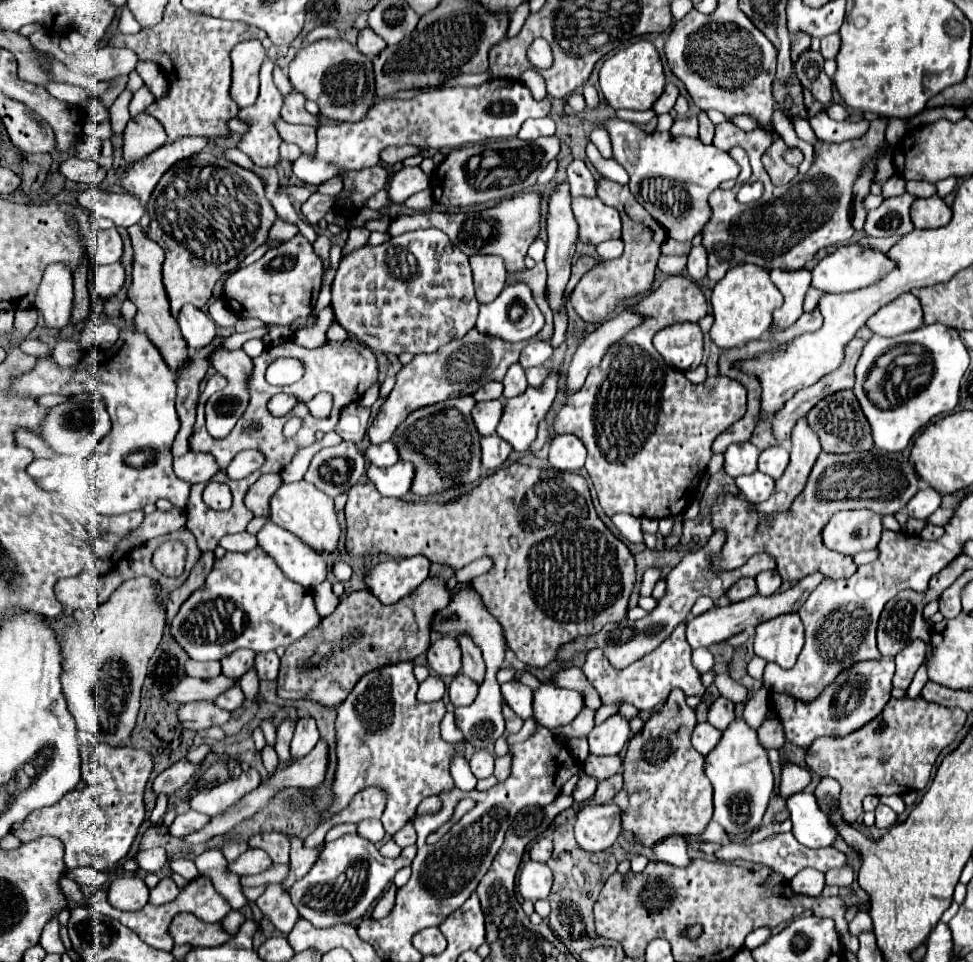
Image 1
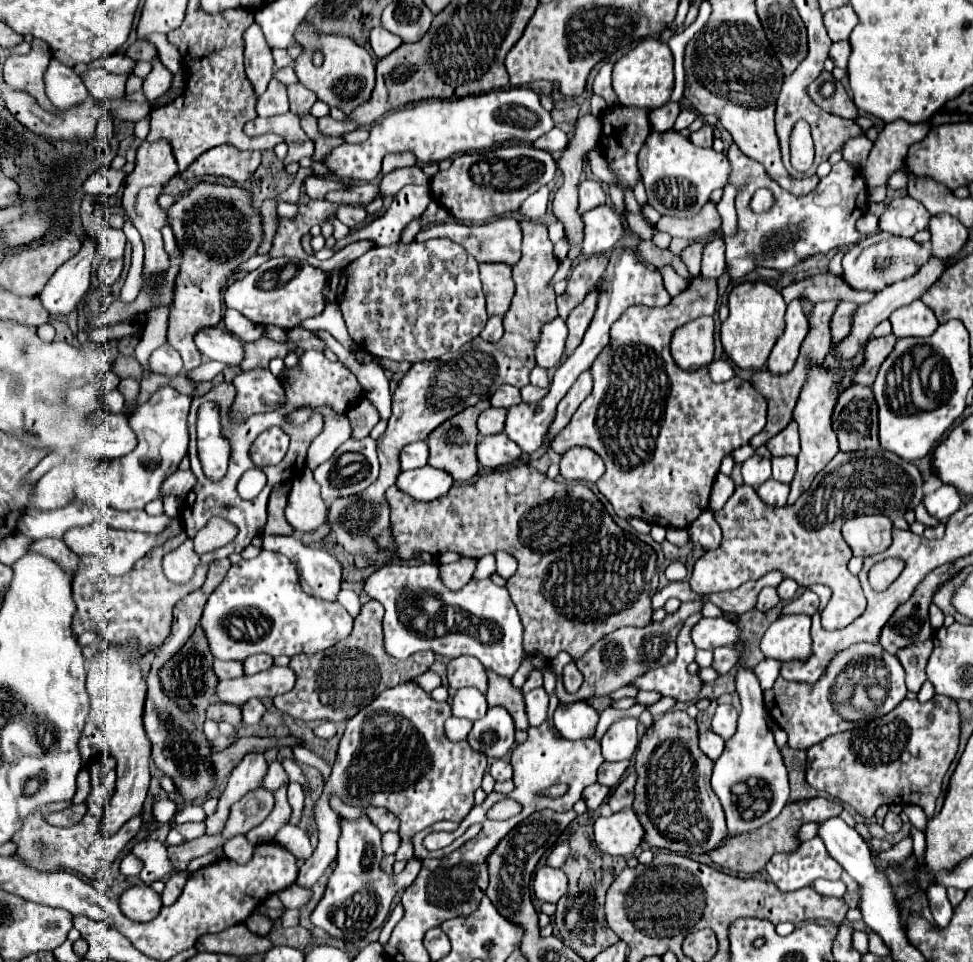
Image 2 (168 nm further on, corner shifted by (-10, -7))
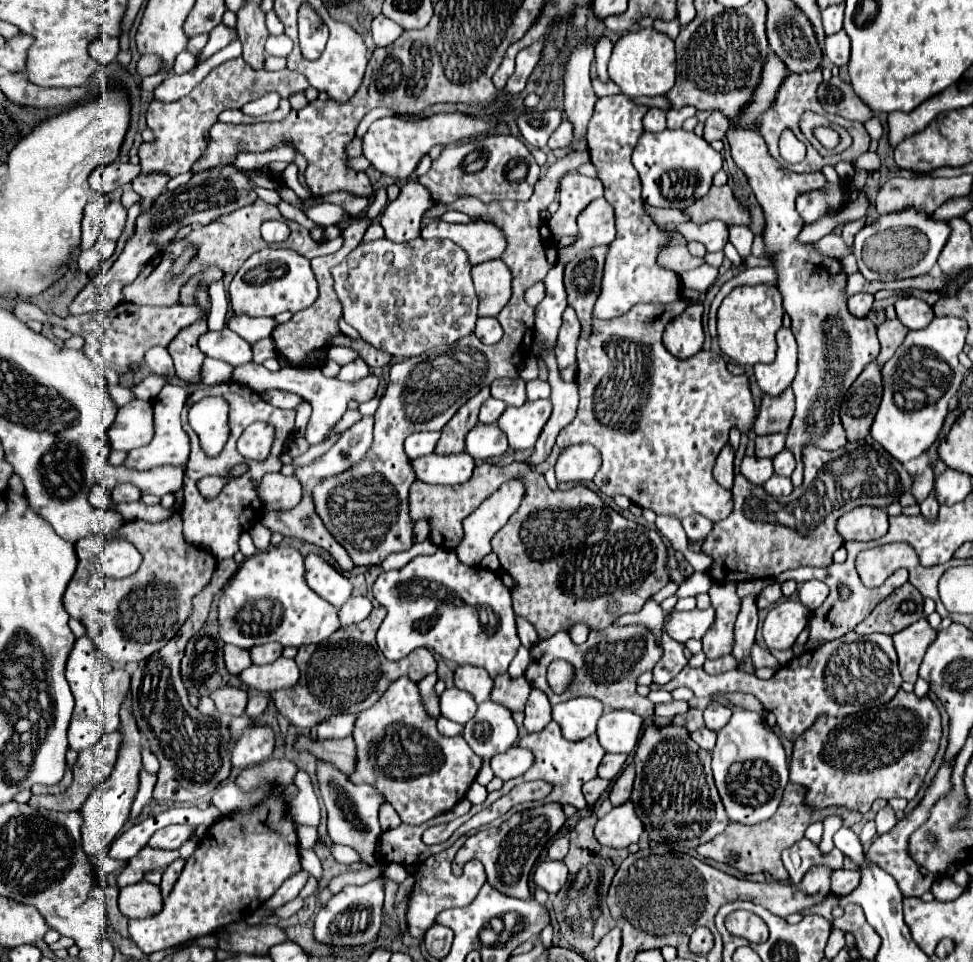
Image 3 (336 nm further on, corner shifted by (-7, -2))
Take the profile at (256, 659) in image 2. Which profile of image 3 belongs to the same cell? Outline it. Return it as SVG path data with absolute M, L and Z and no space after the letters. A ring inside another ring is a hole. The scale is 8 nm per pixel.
M259 645L255 649L251 649L251 661L253 665L265 665L265 663L271 663L275 661L279 655L281 655L283 647L281 645Z

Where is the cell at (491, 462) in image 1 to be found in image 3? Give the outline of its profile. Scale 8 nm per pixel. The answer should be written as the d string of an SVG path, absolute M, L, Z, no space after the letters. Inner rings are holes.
M477 423L465 439L465 451L473 459L489 459L499 457L509 449L507 435L497 425Z

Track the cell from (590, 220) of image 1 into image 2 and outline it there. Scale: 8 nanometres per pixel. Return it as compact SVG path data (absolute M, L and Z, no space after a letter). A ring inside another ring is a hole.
M598 206L582 214L582 222L584 222L582 254L590 256L606 254L624 238L622 218L610 206Z

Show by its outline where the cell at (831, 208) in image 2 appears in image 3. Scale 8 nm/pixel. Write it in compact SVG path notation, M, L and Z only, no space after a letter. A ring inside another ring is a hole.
M839 179L837 183L827 181L821 191L801 193L796 199L796 206L797 211L801 211L805 225L825 217L831 209L841 209L845 205L845 197L843 197L845 187L847 187L847 181Z

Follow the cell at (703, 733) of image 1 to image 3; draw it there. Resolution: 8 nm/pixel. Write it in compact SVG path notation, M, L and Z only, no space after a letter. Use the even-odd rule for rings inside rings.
M701 727L701 729L697 729L697 731L691 733L691 739L693 739L701 749L705 749L705 751L713 751L717 733L711 731L711 729L707 729L707 727Z

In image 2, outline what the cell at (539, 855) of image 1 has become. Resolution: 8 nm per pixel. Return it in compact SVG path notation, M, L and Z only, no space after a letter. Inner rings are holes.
M564 842L564 844L556 846L556 848L550 852L550 856L548 856L546 864L548 864L548 866L552 866L552 868L560 868L560 866L566 862L568 854L570 854L570 846Z

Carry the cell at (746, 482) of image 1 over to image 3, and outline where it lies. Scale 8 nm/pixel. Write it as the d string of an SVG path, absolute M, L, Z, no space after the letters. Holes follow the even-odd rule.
M773 475L765 485L763 489L769 493L769 495L789 495L793 491L793 485L791 485L791 479L789 477L781 477L781 475Z

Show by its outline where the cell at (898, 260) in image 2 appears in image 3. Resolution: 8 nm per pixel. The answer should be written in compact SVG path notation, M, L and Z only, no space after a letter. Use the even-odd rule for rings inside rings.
M909 209L907 213L889 213L889 215L881 215L875 223L865 225L855 235L853 255L857 257L859 273L867 281L895 281L895 279L905 279L905 277L927 275L933 269L933 265L937 263L937 257L949 237L949 233L951 233L951 229L945 225L945 221L937 223L931 217L923 217L923 213L915 213L915 209ZM867 243L871 247L869 253L877 255L875 257L877 263L869 265L865 261L863 253L865 253ZM883 249L885 249L885 255L883 255ZM877 267L881 267L881 269L877 269Z

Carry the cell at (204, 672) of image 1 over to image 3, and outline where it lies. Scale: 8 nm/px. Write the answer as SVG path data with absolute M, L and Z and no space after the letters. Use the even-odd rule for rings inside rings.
M225 645L223 659L225 659L225 667L231 675L239 675L247 665L251 665L249 653L245 649L235 649L233 645Z

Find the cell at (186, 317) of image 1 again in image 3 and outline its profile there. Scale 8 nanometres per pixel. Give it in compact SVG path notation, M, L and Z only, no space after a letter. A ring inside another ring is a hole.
M223 327L221 331L207 331L199 337L199 349L213 359L221 359L233 367L251 361L251 345L237 333Z

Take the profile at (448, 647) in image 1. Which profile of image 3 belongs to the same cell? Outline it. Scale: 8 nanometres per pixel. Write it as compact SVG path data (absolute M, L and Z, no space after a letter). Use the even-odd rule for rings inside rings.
M459 665L455 669L453 681L459 689L469 691L477 703L487 701L493 687L493 679L489 677L489 673L483 667L475 667L475 665Z

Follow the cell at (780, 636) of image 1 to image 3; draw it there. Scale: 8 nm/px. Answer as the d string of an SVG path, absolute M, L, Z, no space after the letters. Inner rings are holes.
M797 599L775 605L763 623L763 639L769 649L791 649L809 621L809 609Z

